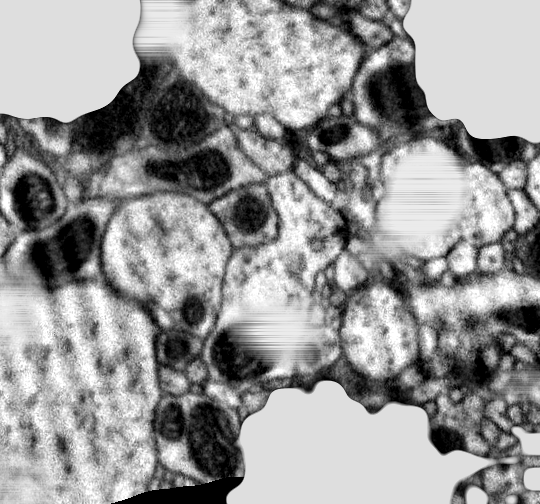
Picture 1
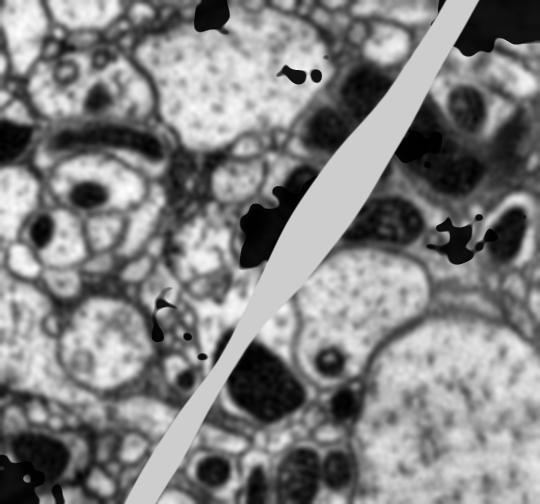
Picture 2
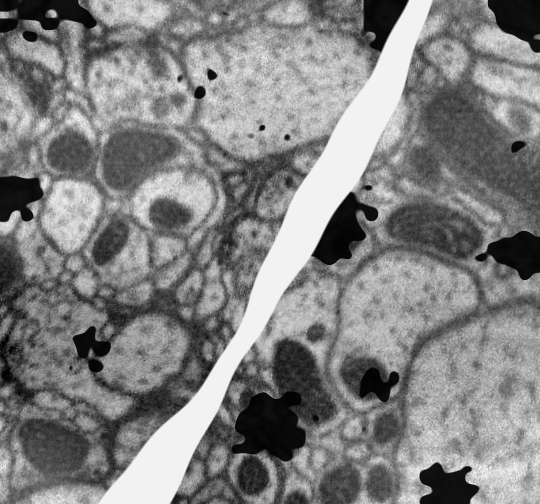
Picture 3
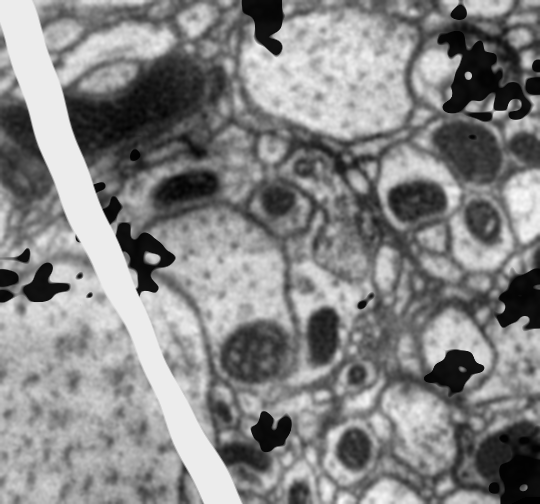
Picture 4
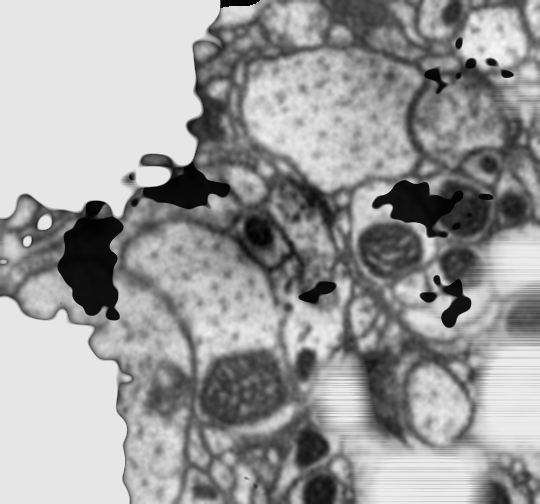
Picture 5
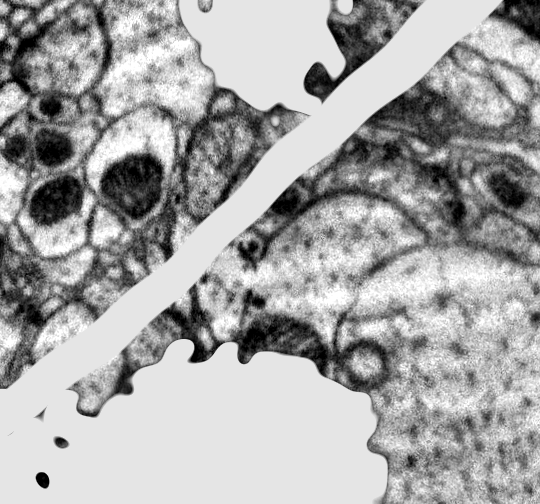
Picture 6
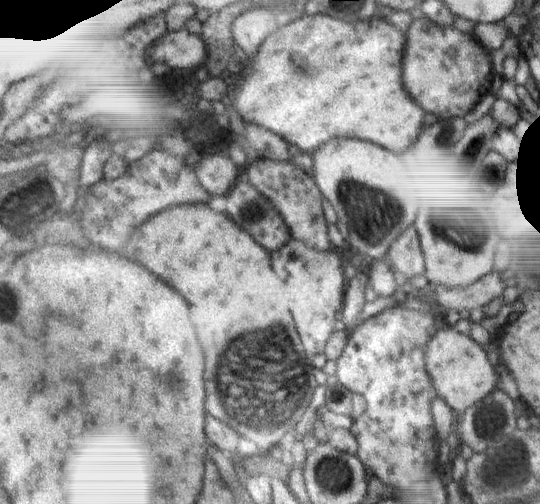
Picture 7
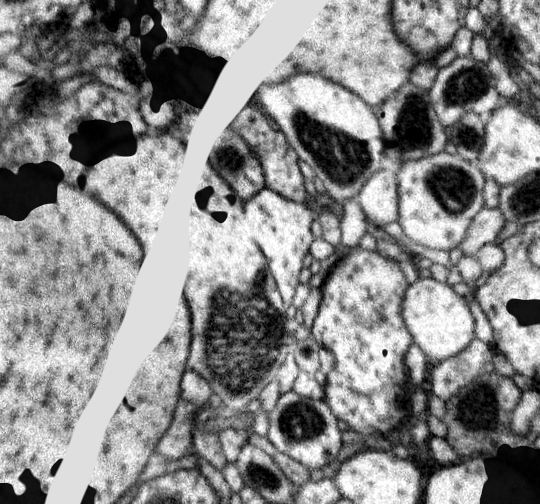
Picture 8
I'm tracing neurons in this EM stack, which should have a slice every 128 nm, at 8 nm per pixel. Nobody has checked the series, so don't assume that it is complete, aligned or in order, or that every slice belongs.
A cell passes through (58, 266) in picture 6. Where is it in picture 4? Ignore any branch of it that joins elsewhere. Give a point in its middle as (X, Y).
(439, 267)

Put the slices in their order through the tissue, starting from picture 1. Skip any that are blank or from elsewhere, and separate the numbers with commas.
1, 2, 3, 4, 5, 6, 7, 8

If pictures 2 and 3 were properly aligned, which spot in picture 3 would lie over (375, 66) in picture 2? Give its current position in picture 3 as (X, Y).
(459, 101)

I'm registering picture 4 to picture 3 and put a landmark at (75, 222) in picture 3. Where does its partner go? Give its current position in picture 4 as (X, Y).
(523, 215)

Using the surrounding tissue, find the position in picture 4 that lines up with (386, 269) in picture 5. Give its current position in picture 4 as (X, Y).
(411, 217)

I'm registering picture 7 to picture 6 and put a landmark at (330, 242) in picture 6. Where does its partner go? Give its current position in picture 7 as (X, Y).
(201, 262)

